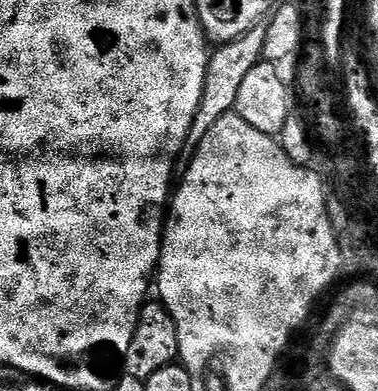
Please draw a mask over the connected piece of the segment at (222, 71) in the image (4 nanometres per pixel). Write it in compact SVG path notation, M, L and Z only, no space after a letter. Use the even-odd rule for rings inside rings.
M262 23L251 27L251 31L247 31L239 39L229 41L225 45L218 44L210 52L207 79L203 83L203 99L199 99L199 111L195 111L195 123L177 156L177 162L173 168L174 178L184 177L189 161L195 159L195 151L199 151L199 143L203 143L207 131L211 127L215 127L215 123L219 123L219 119L223 119L223 115L236 110L243 78L251 72L251 67L255 67L263 60L263 42L266 39L267 24Z

